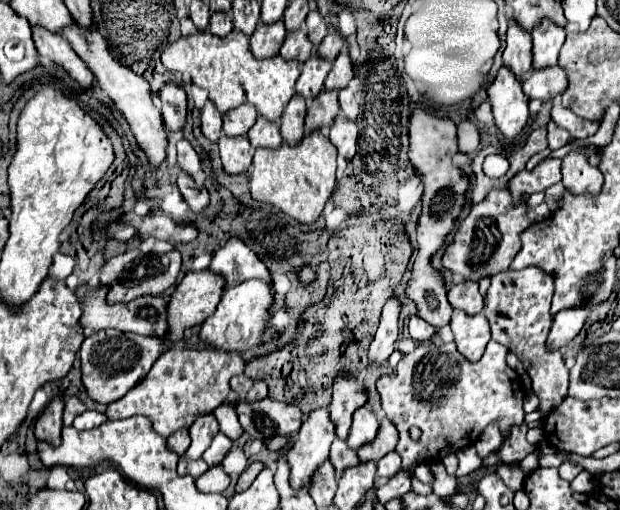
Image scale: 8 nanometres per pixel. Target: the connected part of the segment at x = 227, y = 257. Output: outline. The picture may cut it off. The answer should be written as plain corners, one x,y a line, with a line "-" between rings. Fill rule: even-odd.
236,237
228,239
226,245
214,251
208,269
226,281
224,289
232,285
240,285
242,279
262,279
262,281
270,281
272,285
272,277
266,265
256,257
256,253
244,241

